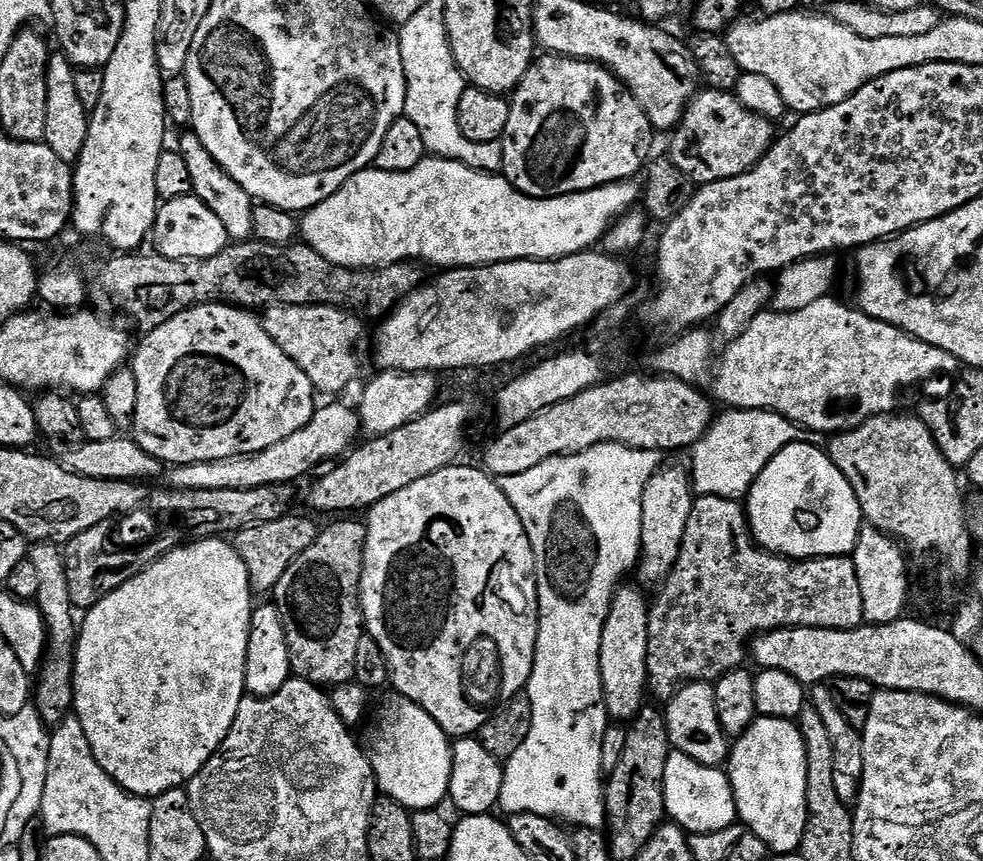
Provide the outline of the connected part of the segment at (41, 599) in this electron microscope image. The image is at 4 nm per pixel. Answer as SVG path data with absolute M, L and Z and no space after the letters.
M33 543L27 549L26 558L30 562L34 562L34 567L39 575L38 594L34 603L39 608L44 624L48 628L46 659L40 665L38 673L40 685L37 688L35 685L34 688L34 707L36 713L44 719L45 725L55 726L74 708L72 670L76 655L78 616L72 606L70 586L66 583L66 566L61 545L59 543Z

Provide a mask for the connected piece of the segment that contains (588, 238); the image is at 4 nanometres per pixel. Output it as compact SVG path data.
M432 156L418 162L418 166L414 166L414 170L406 170L405 172L387 172L375 166L363 168L358 174L351 176L338 191L330 194L330 198L326 198L318 206L309 208L307 212L303 213L302 219L299 221L299 235L302 237L303 243L318 254L322 254L322 258L326 258L332 264L343 268L381 268L387 264L419 262L424 266L437 264L437 269L447 270L450 268L478 268L481 264L501 264L507 260L557 260L570 254L587 252L593 246L599 245L607 236L609 228L624 213L633 211L637 207L641 196L640 184L638 186L632 180L620 180L617 184L607 184L601 188L575 192L569 196L549 196L547 200L536 200L533 196L526 195L525 192L519 192L510 181L504 179L503 175L482 172L457 160L445 160L442 156Z

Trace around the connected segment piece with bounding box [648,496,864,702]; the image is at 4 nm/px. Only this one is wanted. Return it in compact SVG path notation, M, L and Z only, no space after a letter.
M696 496L692 502L692 513L686 522L686 534L682 538L682 550L678 554L678 562L674 566L674 570L668 575L668 579L664 581L659 589L660 597L657 598L656 604L651 605L648 614L648 686L651 695L656 695L661 702L667 702L681 692L687 684L698 684L701 682L715 682L721 680L726 674L730 674L730 670L741 667L746 660L746 649L749 647L750 641L759 636L762 632L773 632L779 628L859 628L864 623L864 615L862 614L862 590L858 586L858 574L854 570L854 562L848 556L822 556L811 560L794 560L787 556L777 556L774 552L767 552L764 548L756 543L756 539L752 537L752 528L748 524L748 514L745 505L740 500L727 500L721 496Z

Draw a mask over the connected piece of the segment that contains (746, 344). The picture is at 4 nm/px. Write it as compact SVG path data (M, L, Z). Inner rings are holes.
M829 294L818 298L818 302L810 302L810 306L804 307L803 310L794 310L793 312L765 310L760 312L758 318L754 318L754 322L750 322L750 326L746 326L743 334L725 347L728 349L725 350L724 357L721 358L720 365L716 368L716 377L712 380L713 393L711 392L711 395L717 401L720 399L724 406L732 410L745 408L746 410L758 410L759 412L776 412L809 432L835 434L846 432L850 428L856 428L861 422L870 419L872 416L891 413L896 408L894 407L896 399L899 398L900 391L903 388L912 388L915 384L920 384L923 380L938 375L939 372L952 372L955 368L958 368L958 362L954 358L954 354L946 354L946 350L938 350L938 346L930 346L926 342L915 340L907 332L897 328L895 324L887 324L881 320L870 318L865 312L861 312L859 307L852 305L851 308L850 305L843 304L842 301L835 300L834 297L835 295ZM832 400L857 400L860 403L860 408L832 408Z

